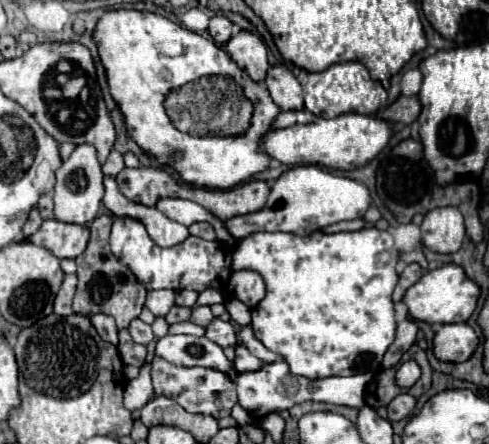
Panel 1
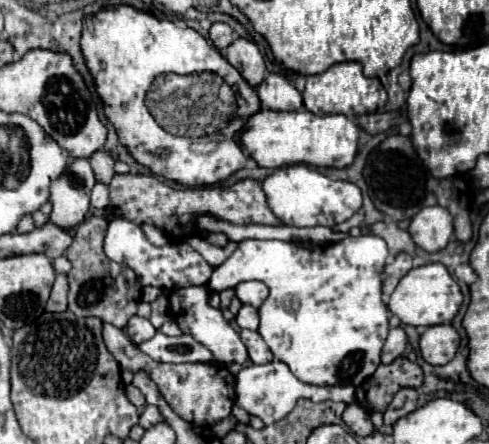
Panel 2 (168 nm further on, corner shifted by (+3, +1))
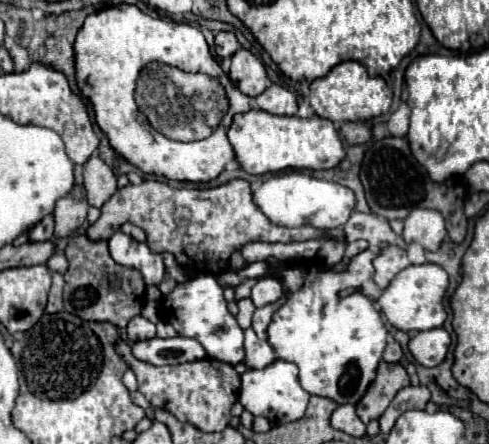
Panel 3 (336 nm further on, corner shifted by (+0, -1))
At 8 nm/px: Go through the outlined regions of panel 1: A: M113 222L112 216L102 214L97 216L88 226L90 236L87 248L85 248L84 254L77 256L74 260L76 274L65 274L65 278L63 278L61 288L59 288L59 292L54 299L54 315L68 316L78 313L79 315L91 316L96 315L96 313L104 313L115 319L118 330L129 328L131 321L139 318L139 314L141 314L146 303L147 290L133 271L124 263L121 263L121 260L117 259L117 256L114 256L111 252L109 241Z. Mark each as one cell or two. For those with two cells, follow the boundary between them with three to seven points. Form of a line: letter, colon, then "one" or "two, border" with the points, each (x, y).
A: two, border (76, 274), (77, 282), (71, 301), (71, 307), (74, 312)

